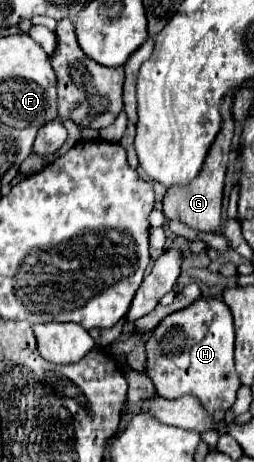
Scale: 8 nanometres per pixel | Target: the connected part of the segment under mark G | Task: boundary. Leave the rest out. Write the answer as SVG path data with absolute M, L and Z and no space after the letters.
M227 95L221 105L223 115L223 127L219 131L219 137L215 137L211 151L207 153L207 159L199 171L199 175L187 183L187 185L175 185L169 187L163 199L163 213L167 219L179 219L181 223L187 223L189 227L195 227L199 231L219 231L221 229L221 205L223 205L223 179L227 169L227 159L231 151L231 137L233 137L233 115L231 115L233 95Z

